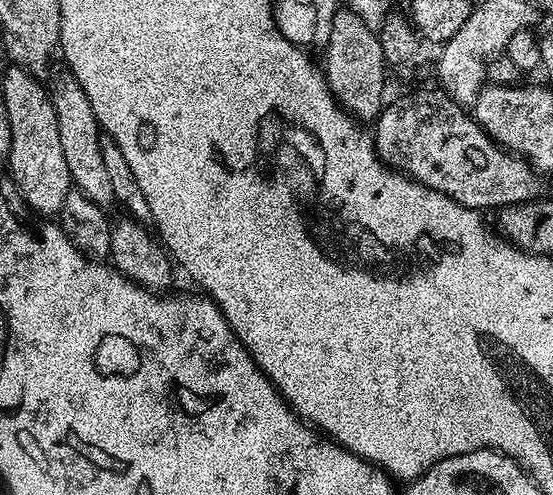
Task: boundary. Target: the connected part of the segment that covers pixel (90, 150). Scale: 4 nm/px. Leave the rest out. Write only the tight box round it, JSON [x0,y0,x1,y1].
[49,71,115,207]

